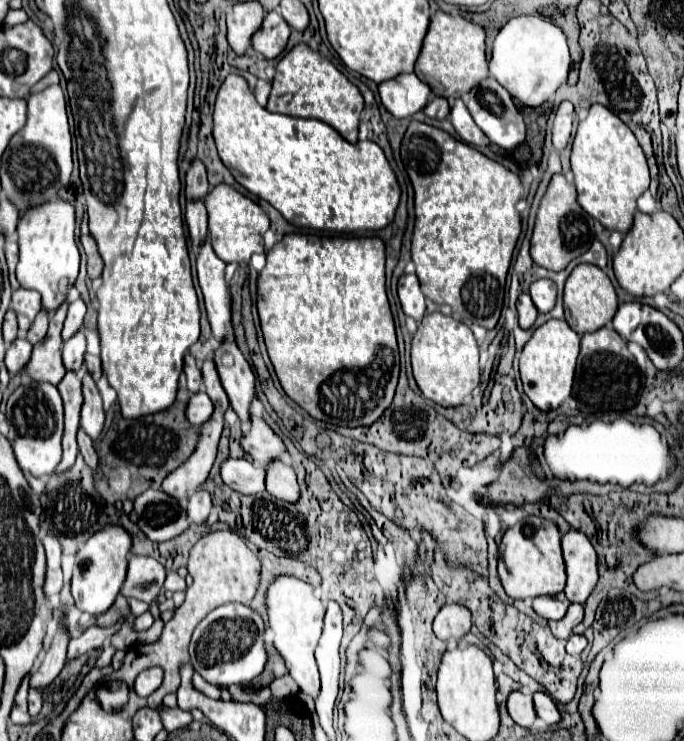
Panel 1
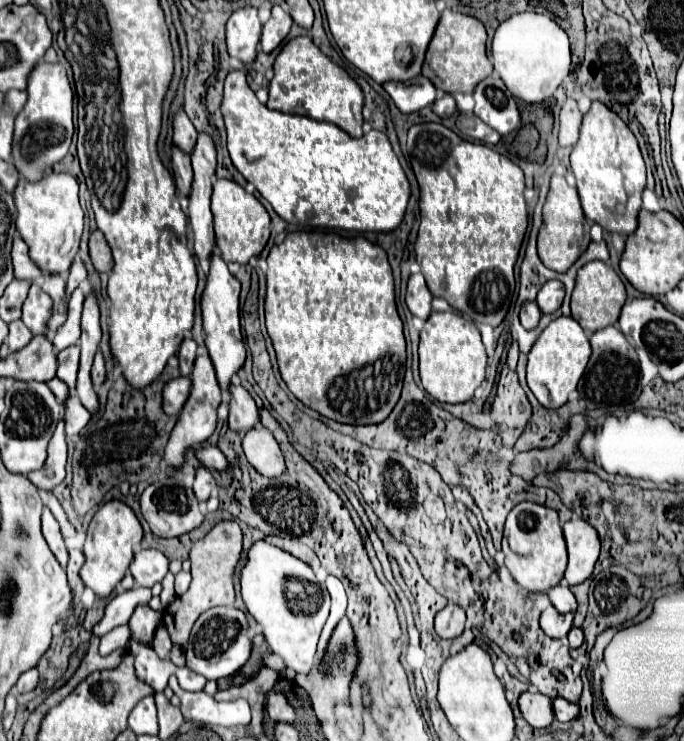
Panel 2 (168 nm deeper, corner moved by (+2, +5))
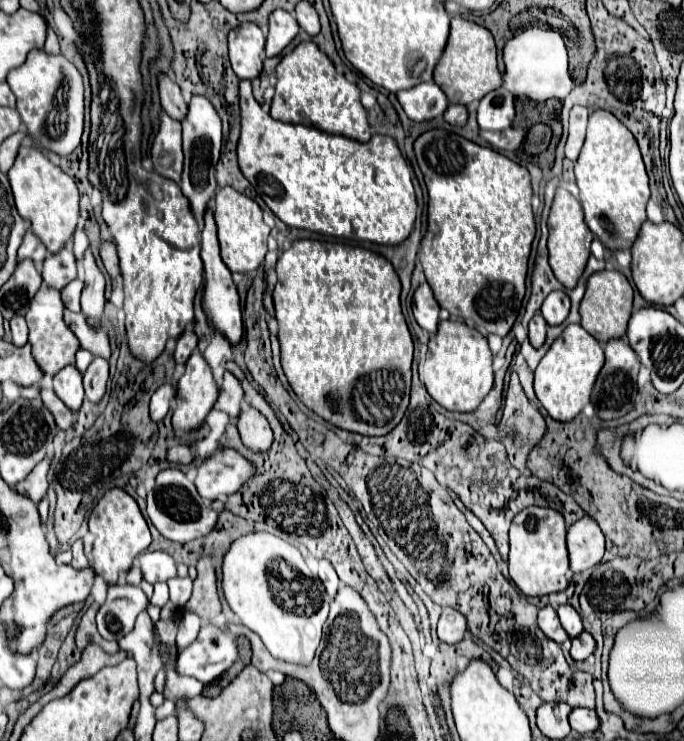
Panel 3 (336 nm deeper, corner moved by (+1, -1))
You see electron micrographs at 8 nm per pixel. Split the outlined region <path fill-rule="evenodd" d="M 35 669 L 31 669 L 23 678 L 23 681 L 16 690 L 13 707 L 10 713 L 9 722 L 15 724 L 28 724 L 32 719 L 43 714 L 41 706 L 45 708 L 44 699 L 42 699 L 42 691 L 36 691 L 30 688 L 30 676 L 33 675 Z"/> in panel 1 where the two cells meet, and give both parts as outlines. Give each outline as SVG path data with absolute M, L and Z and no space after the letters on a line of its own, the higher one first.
M31 669L29 673L23 678L23 681L16 690L16 696L14 697L13 707L10 713L9 722L15 724L28 724L32 722L28 712L28 693L30 689L30 676L33 675L35 669Z
M30 688L28 693L28 712L30 718L35 719L38 715L43 714L44 710L41 710L41 706L45 708L42 691L36 691L36 689Z

